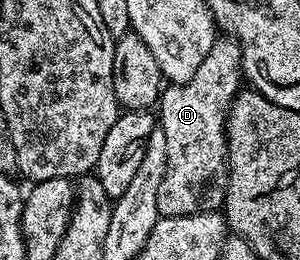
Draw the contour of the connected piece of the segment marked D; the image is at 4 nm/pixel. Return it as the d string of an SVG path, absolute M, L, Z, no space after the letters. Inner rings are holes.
M223 36L189 80L168 85L160 93L157 126L165 132L168 162L157 195L159 217L189 216L216 205L221 180L227 176L227 113L244 82L241 48L234 38Z

